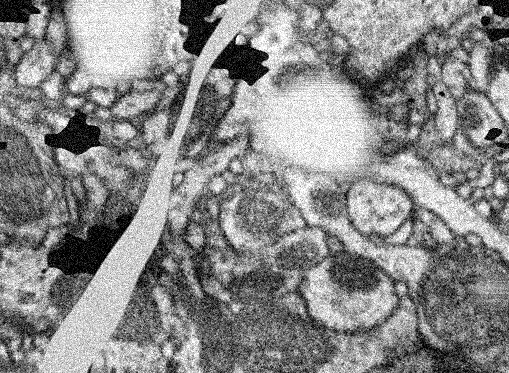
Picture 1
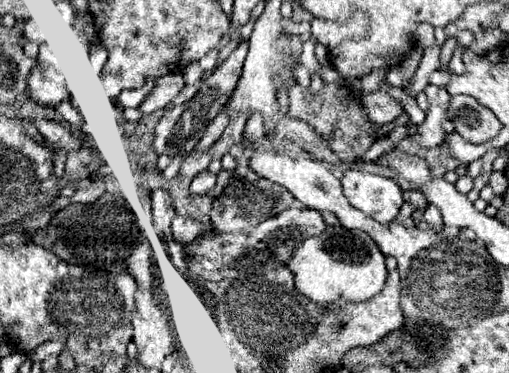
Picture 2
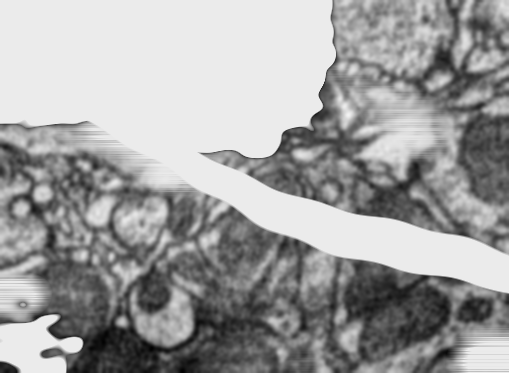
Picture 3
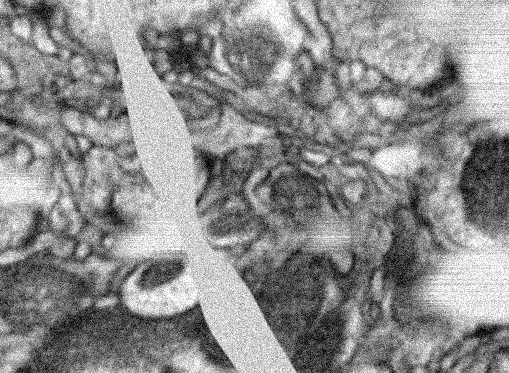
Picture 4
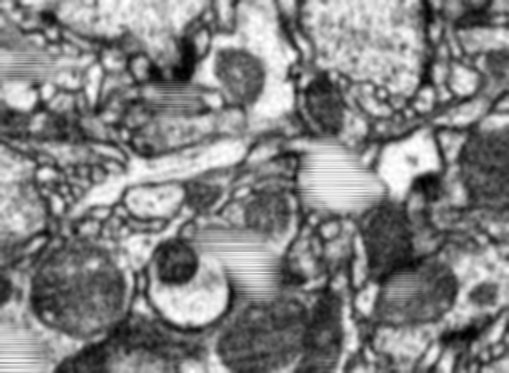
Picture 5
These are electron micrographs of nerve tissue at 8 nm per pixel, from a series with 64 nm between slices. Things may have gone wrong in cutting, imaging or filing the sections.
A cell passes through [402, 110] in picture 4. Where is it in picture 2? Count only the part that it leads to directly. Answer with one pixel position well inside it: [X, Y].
[158, 100]

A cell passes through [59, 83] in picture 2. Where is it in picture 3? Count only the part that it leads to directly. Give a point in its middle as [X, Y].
[480, 62]

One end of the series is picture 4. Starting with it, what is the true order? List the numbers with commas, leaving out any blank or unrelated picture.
4, 3, 5, 1, 2

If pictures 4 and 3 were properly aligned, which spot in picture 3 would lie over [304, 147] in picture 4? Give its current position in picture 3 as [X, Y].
[298, 143]

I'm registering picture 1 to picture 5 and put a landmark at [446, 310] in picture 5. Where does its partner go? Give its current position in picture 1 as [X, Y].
[56, 308]

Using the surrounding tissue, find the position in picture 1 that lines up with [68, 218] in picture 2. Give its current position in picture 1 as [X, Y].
[85, 215]

